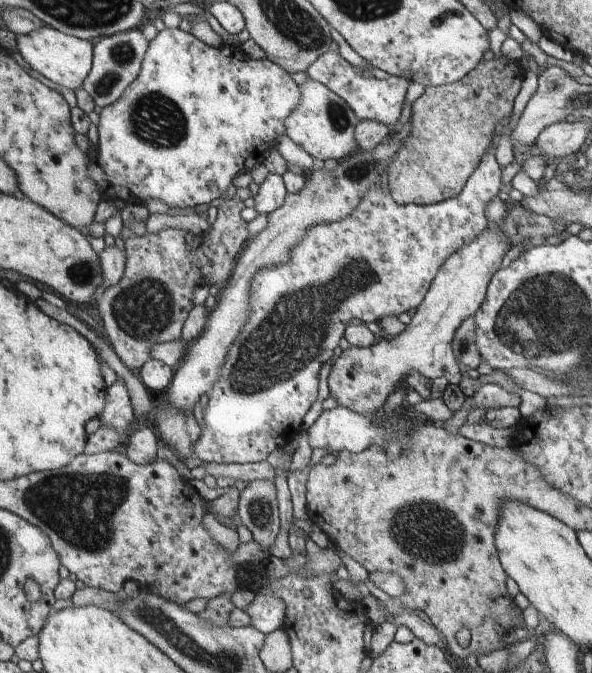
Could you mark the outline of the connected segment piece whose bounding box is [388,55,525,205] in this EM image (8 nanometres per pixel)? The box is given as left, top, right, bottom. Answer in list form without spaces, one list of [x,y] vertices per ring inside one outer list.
[[[503,55],[480,62],[480,66],[482,68],[477,68],[462,81],[442,87],[426,87],[424,94],[413,102],[410,134],[402,140],[398,156],[388,170],[389,194],[396,203],[432,205],[455,198],[461,194],[468,178],[475,173],[483,158],[496,146],[495,138],[500,132],[500,124],[512,114],[512,104],[520,92],[525,74],[522,74],[516,61],[508,60]]]

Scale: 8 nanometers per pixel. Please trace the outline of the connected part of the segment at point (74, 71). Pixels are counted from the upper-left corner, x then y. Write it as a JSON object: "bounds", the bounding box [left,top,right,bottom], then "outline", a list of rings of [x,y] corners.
{"bounds":[16,26,94,91],"outline":[[[50,26],[31,34],[16,37],[18,53],[34,71],[44,75],[49,81],[72,91],[80,89],[87,81],[88,74],[91,73],[94,65],[94,44],[88,40],[66,35]]]}

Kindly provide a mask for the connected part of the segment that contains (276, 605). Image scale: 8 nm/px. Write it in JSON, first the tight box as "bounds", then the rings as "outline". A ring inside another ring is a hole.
{"bounds":[245,589,285,636],"outline":[[[267,589],[256,592],[256,598],[245,612],[250,616],[250,625],[266,636],[281,629],[285,620],[284,602],[273,591]]]}

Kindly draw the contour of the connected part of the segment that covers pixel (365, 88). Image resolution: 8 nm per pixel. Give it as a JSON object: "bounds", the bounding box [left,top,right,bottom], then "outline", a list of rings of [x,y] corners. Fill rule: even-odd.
{"bounds":[306,50,410,128],"outline":[[[328,50],[321,56],[315,65],[312,65],[306,73],[308,78],[323,83],[346,100],[352,111],[358,116],[359,121],[372,120],[380,122],[385,126],[392,128],[401,117],[404,99],[407,94],[410,83],[407,79],[391,75],[390,78],[378,80],[373,76],[367,76],[364,72],[350,65],[339,52]]]}

